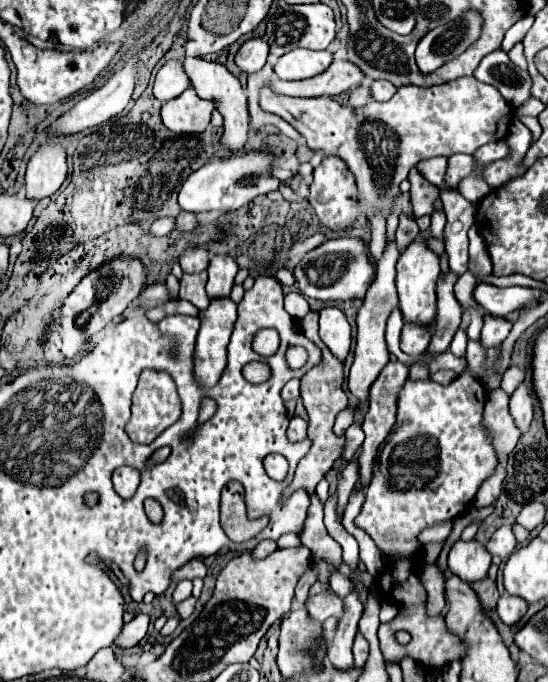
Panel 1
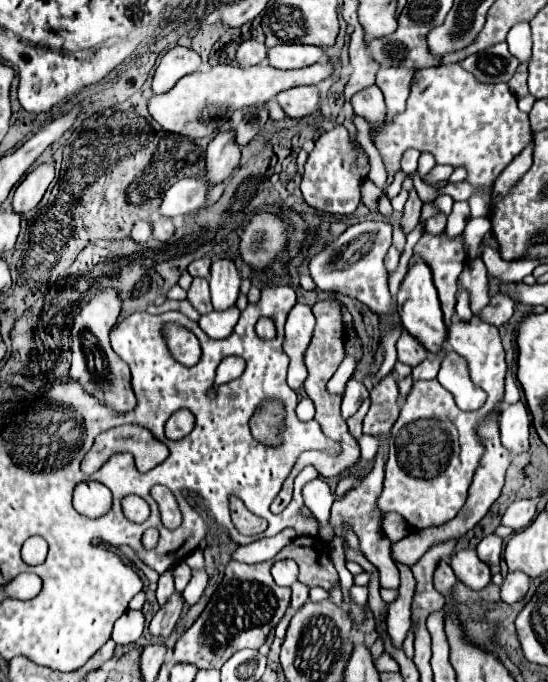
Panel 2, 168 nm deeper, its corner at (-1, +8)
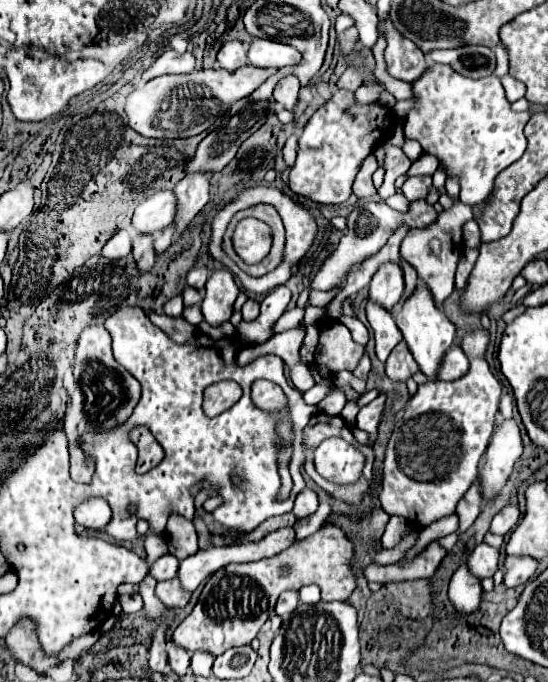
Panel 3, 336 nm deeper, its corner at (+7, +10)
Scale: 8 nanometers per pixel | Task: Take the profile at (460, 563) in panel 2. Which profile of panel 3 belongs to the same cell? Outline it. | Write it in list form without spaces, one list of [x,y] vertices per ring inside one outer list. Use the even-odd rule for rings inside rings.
[[[463,564],[449,582],[449,602],[459,614],[473,614],[481,604],[481,582]]]

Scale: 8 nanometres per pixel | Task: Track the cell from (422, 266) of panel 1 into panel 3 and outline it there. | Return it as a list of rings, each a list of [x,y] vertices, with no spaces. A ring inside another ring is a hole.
[[[419,286],[409,298],[403,298],[399,310],[399,314],[393,314],[413,358],[419,364],[419,370],[429,378],[429,380],[437,380],[437,370],[441,368],[441,362],[447,354],[447,350],[453,344],[455,338],[455,326],[447,320],[447,316],[443,314],[443,310],[439,310],[433,304],[431,292],[425,286]]]

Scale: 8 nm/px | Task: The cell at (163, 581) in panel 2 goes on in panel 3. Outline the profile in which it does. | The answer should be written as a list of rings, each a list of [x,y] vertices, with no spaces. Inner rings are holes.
[[[140,594],[121,595],[119,601],[122,606],[123,613],[130,614],[140,611],[143,608],[143,600]]]

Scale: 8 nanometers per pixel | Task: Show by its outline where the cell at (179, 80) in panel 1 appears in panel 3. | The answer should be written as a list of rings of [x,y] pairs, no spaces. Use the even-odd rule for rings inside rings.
[[[167,50],[155,60],[155,64],[149,70],[143,72],[143,82],[163,74],[185,74],[193,70],[195,70],[195,56],[191,52],[177,54],[175,50]]]

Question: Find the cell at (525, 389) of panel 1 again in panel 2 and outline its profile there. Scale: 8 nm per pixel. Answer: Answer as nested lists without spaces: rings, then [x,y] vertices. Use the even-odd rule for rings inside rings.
[[[519,400],[517,404],[507,404],[501,410],[499,418],[499,428],[501,428],[501,442],[505,448],[515,456],[527,450],[529,446],[529,410],[527,406]]]

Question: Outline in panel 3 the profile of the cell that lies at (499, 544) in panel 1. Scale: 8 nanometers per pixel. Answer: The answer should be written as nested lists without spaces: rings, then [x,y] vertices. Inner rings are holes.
[[[479,544],[467,558],[467,566],[471,570],[473,576],[477,576],[479,580],[483,578],[491,578],[497,570],[497,558],[499,558],[499,550],[489,546],[489,544]]]

